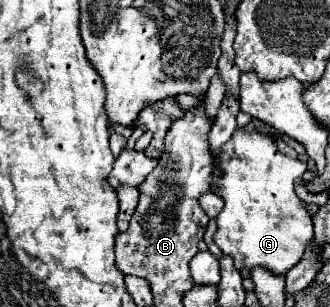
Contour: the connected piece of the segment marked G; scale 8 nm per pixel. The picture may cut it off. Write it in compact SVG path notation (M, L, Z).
M236 128L234 136L220 148L216 166L222 170L222 176L214 188L214 192L224 200L224 208L216 218L218 230L214 234L216 246L234 258L234 264L238 270L242 268L268 268L276 274L286 274L292 266L300 262L300 256L304 254L306 246L310 244L314 230L312 230L312 216L302 206L300 198L296 196L294 188L298 178L306 172L306 162L288 158L282 154L274 140L266 134L260 134L256 130L248 132L246 128Z

